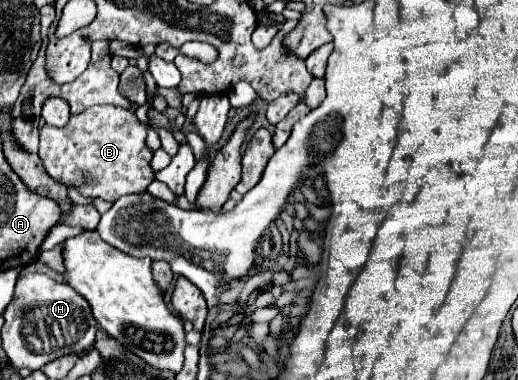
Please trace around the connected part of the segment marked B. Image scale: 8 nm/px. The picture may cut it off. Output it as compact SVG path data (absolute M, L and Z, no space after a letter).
M91 106L83 110L77 116L71 116L67 126L55 128L45 124L43 126L43 138L39 146L39 158L47 170L47 174L57 180L63 186L75 188L81 196L93 196L103 198L109 202L115 202L119 196L127 194L143 194L147 186L153 182L153 168L151 158L153 150L145 144L147 138L147 126L141 124L131 110L123 110L119 106Z

